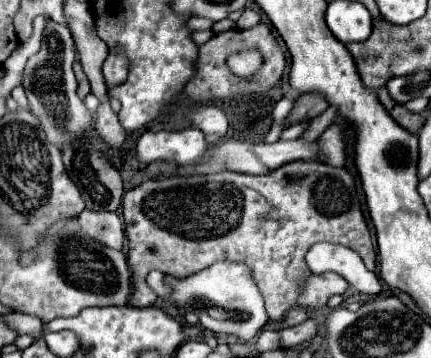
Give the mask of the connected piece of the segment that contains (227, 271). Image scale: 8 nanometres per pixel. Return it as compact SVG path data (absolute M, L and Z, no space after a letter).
M216 262L186 278L164 276L164 284L170 288L166 302L184 312L194 312L200 318L200 326L214 334L230 334L246 342L268 322L264 300L252 278L252 270L242 262Z

